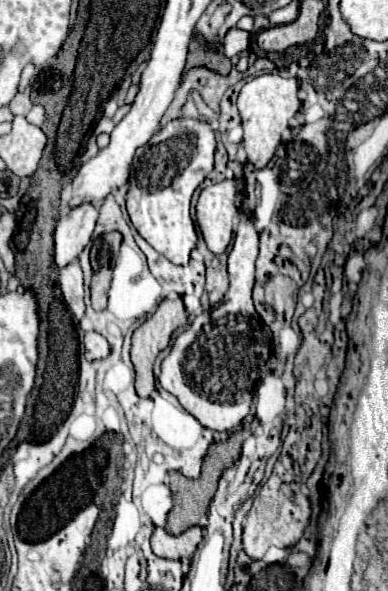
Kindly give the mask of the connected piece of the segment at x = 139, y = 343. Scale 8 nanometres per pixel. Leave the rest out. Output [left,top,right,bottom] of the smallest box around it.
[132,297,188,397]

